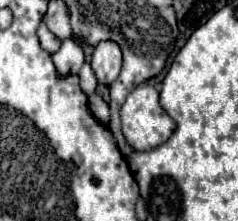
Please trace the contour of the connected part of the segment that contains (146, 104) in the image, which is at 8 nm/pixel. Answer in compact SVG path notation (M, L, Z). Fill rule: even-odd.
M150 84L136 86L120 108L122 134L134 150L152 150L164 144L176 124L158 102L160 94Z

